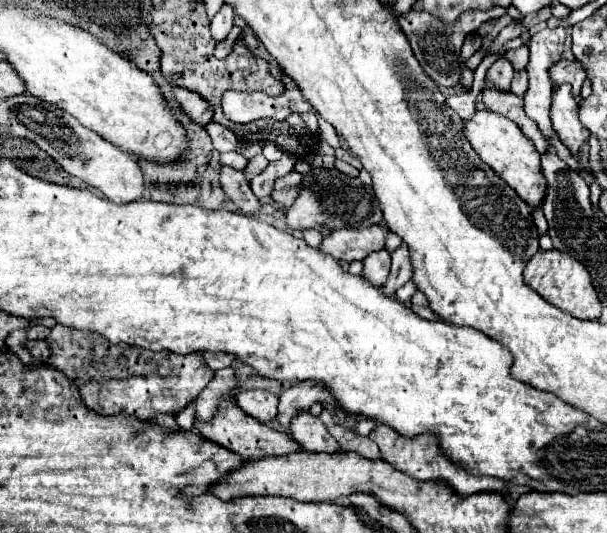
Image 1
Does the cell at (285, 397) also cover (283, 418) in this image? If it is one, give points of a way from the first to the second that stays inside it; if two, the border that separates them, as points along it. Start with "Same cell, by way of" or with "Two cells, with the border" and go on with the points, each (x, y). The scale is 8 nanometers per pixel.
Same cell, by way of (285, 418)

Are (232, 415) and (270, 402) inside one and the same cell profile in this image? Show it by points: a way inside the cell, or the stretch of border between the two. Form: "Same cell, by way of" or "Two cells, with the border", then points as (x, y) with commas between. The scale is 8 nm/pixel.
Two cells, with the border (235, 392), (236, 404), (246, 414), (248, 414), (248, 416), (252, 416), (252, 418), (256, 418), (256, 420), (266, 423)

